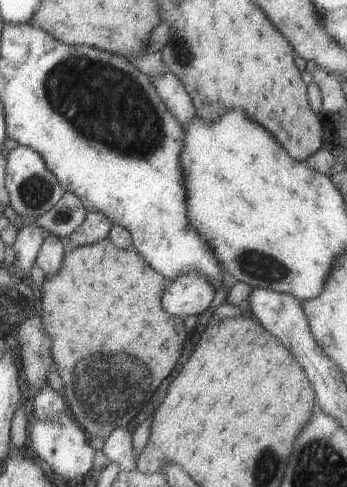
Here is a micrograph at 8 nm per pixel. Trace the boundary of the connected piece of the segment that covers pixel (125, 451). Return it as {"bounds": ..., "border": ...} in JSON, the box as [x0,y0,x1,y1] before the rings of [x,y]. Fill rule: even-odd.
{"bounds":[102,426,136,471],"border":[[[117,426],[104,440],[102,453],[110,460],[116,462],[121,471],[130,471],[136,468],[136,462],[131,449],[131,434],[127,426]]]}

